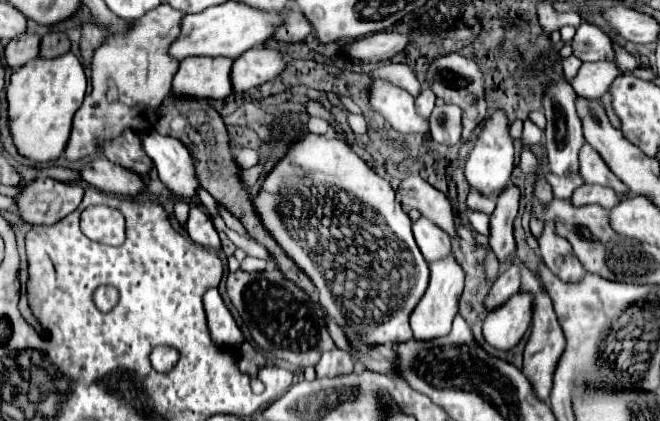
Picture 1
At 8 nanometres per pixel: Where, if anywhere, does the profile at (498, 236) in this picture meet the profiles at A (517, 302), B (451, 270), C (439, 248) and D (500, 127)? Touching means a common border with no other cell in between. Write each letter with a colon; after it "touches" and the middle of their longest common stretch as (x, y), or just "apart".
A: apart
B: apart
C: apart
D: touches (502, 191)

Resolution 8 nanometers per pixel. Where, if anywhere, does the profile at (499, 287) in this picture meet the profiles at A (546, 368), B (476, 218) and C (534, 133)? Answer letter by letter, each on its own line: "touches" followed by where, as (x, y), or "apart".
A: touches (521, 280)
B: apart
C: apart

